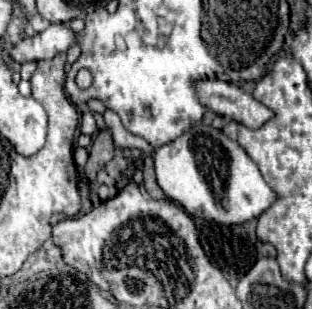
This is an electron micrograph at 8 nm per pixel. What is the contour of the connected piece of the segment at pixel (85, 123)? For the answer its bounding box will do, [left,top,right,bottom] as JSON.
[80,111,98,135]

